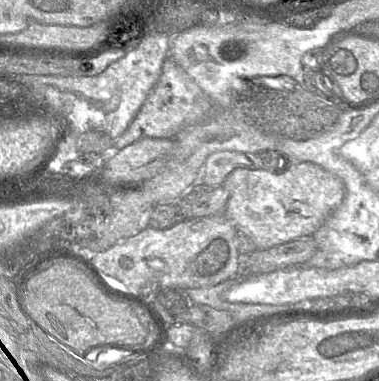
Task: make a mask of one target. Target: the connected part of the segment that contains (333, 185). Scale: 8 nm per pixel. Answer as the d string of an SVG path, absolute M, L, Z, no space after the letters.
M313 163L295 164L285 169L238 168L225 178L221 186L228 191L229 197L219 214L183 219L165 229L148 226L101 252L79 246L75 241L61 241L56 252L80 253L95 267L95 275L102 276L118 296L124 296L126 292L141 292L145 287L187 289L214 286L224 281L240 280L236 273L242 255L311 236L341 204L345 195L338 178Z

